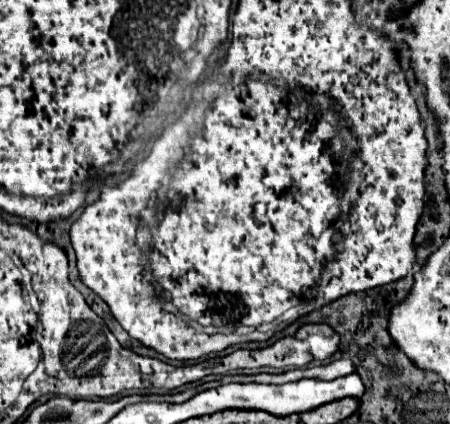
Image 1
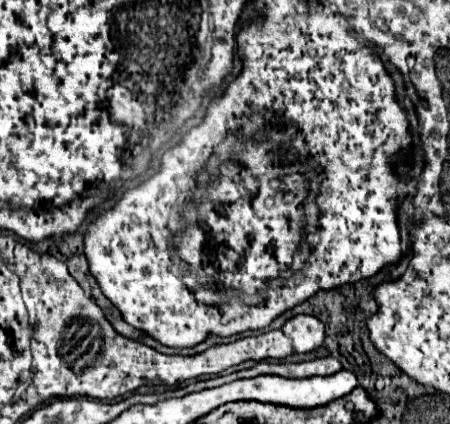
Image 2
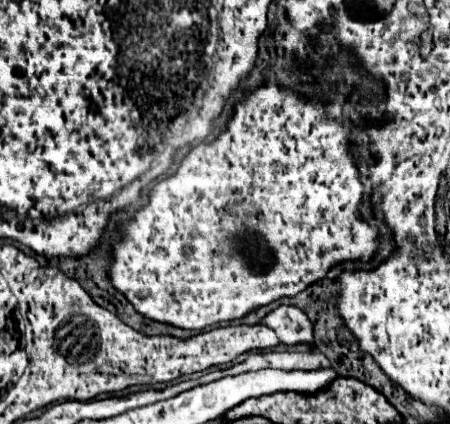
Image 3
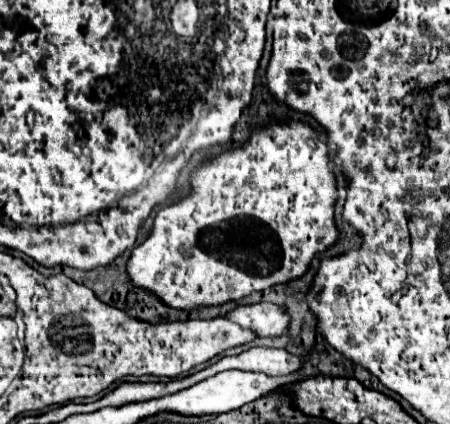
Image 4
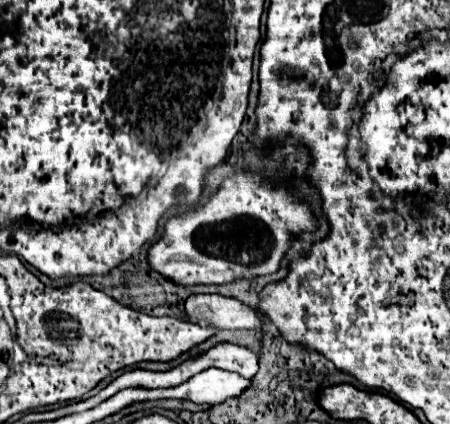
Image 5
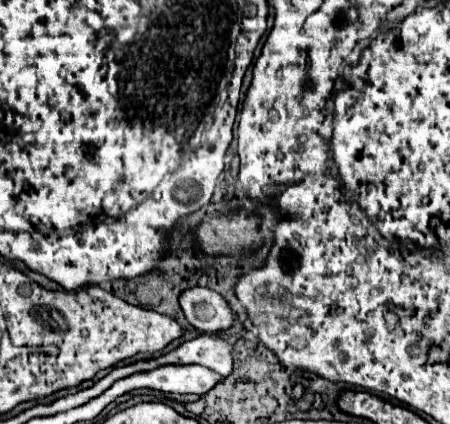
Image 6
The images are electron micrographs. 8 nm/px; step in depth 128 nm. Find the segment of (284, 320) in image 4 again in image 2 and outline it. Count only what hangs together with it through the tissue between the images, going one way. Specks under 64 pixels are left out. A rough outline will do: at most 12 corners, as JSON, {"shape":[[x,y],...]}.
{"shape":[[308,314],[282,324],[296,352],[324,342],[324,324]]}

